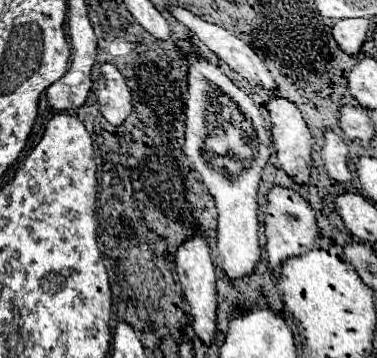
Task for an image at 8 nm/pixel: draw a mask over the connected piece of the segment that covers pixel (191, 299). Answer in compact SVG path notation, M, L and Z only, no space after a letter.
M193 234L191 238L187 238L187 242L183 242L177 248L175 264L177 264L179 280L183 284L185 300L189 304L189 316L191 316L193 330L203 342L211 342L215 336L215 326L217 326L217 314L215 314L217 312L217 290L215 290L215 264L211 258L209 242L203 236Z

